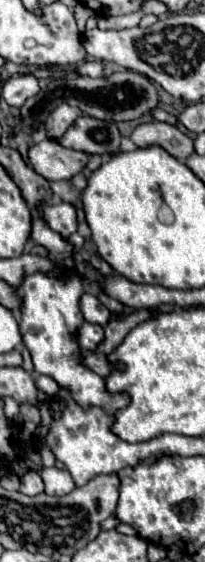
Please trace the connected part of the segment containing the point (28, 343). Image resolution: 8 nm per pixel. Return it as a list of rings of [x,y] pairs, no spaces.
[[[42,272],[30,274],[24,278],[20,286],[22,296],[22,318],[20,318],[20,334],[24,346],[32,356],[34,370],[38,374],[50,376],[58,382],[60,388],[68,392],[72,400],[76,400],[82,408],[104,408],[108,412],[116,412],[128,406],[128,396],[112,396],[104,388],[104,378],[94,374],[82,362],[82,352],[78,344],[78,328],[84,322],[78,300],[82,296],[82,280],[78,276],[70,276],[68,280],[50,278]]]

